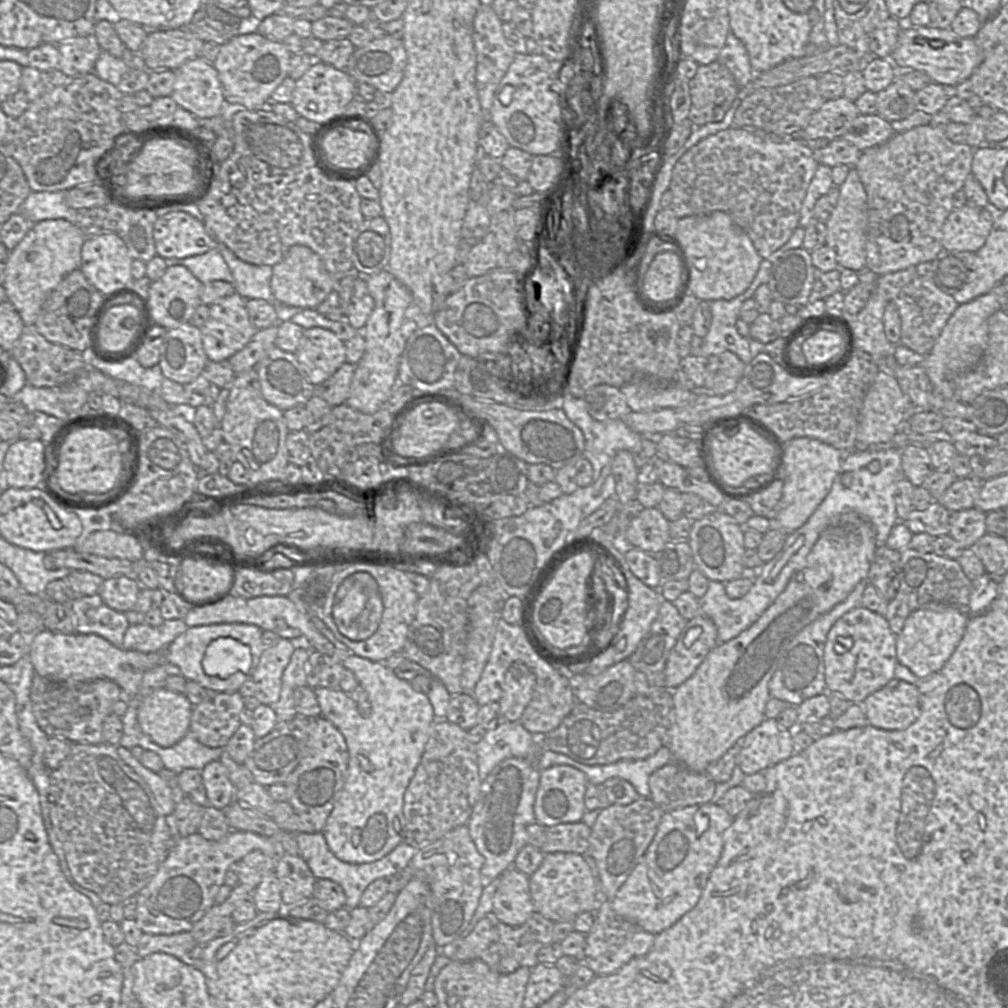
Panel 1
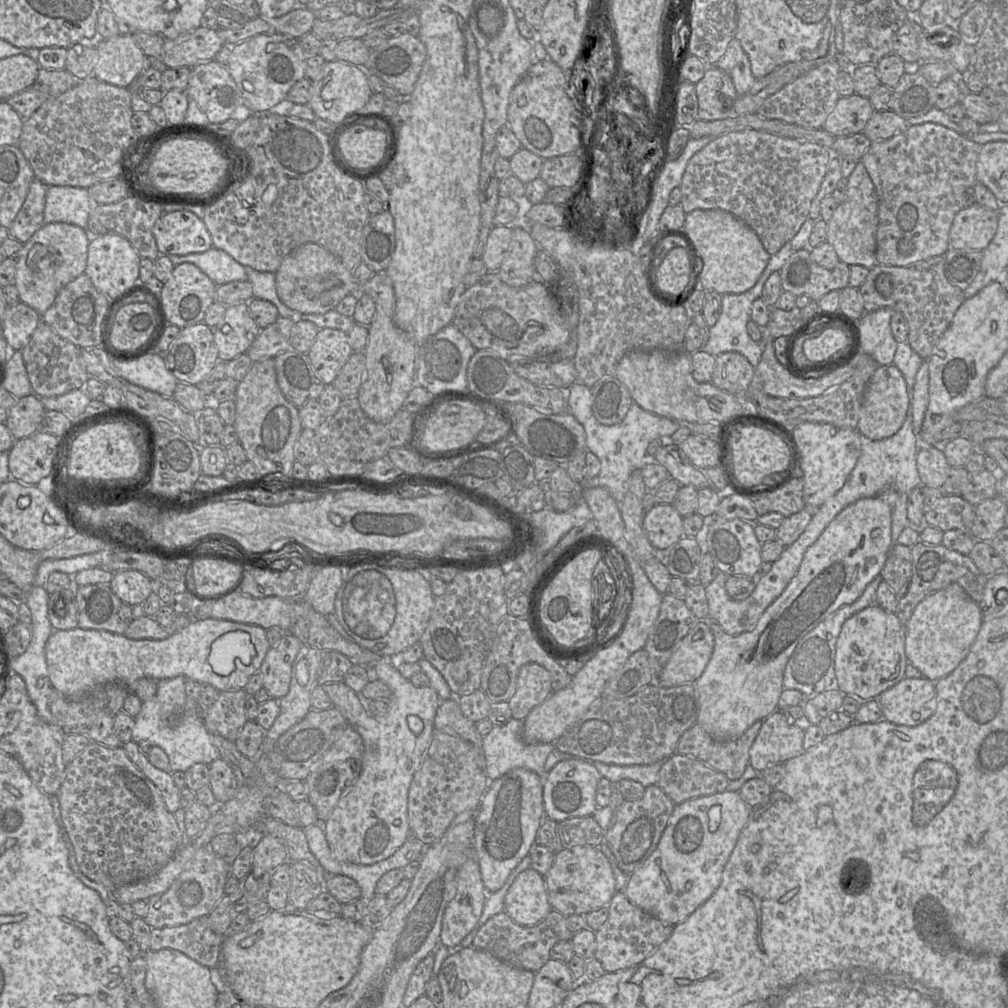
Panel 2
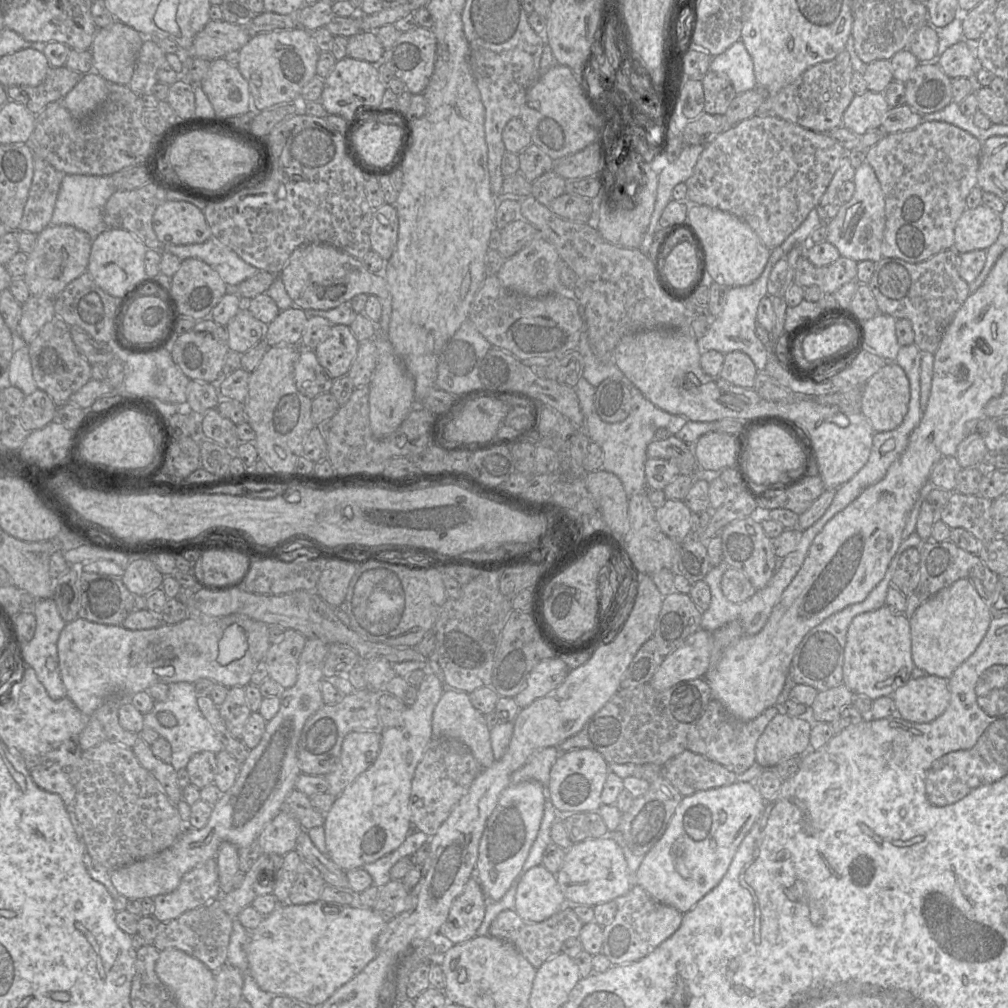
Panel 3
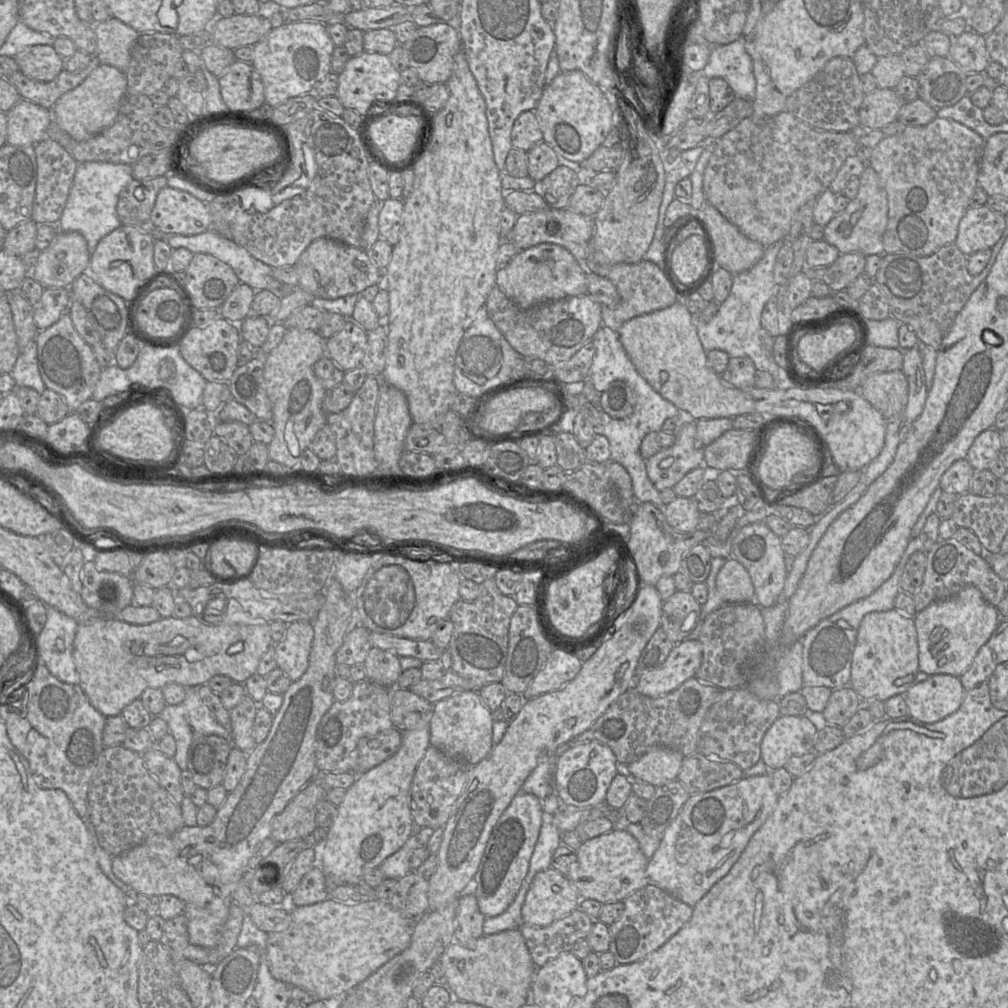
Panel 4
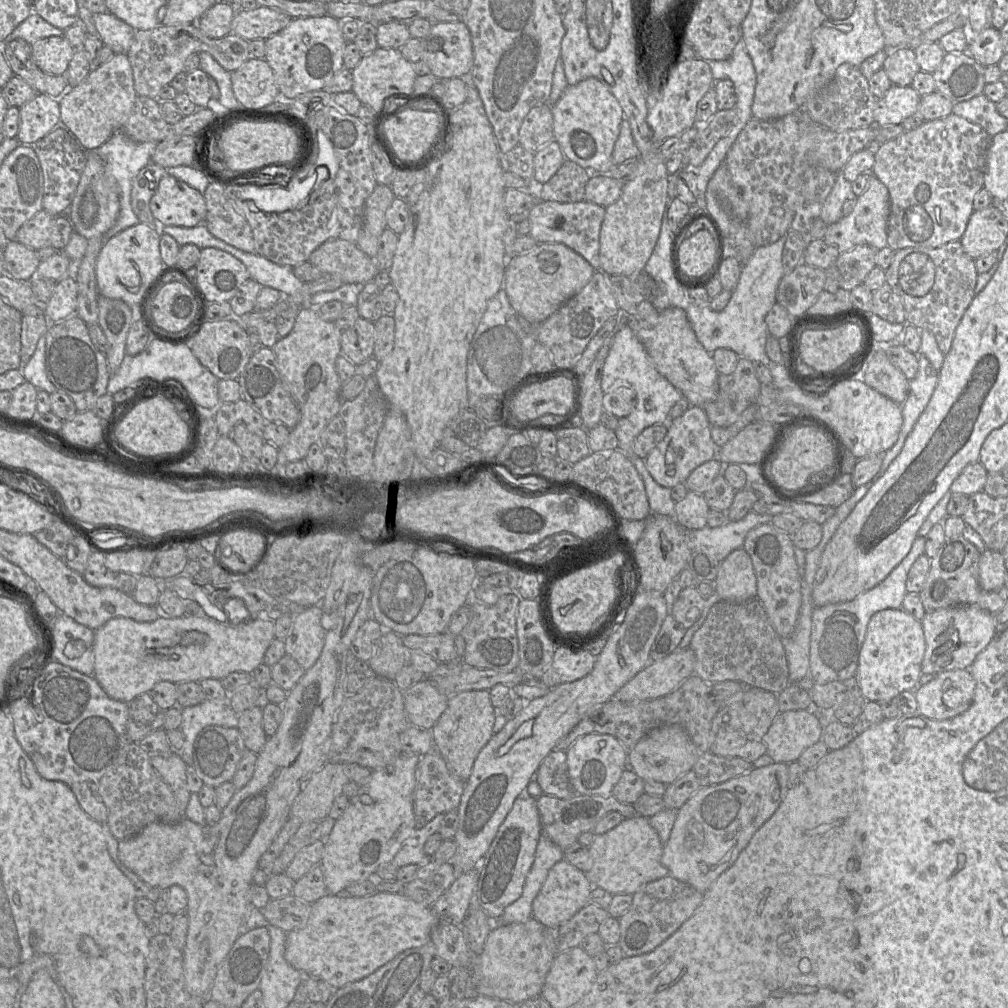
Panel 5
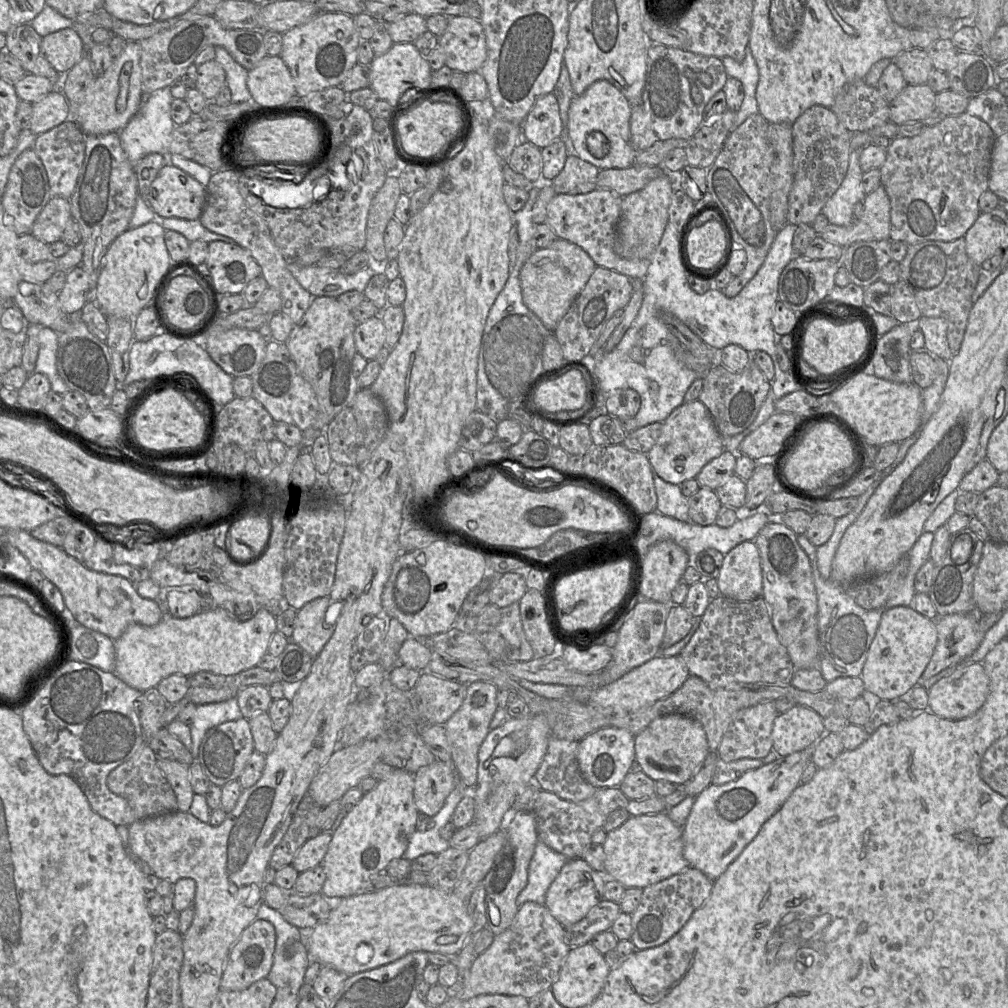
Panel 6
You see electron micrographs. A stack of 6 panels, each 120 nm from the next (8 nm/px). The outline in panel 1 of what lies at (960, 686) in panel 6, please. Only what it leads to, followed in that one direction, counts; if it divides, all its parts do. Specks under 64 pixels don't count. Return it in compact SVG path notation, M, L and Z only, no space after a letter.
M893 678L857 704L862 704L870 725L884 730L904 730L919 716L921 694L917 685Z

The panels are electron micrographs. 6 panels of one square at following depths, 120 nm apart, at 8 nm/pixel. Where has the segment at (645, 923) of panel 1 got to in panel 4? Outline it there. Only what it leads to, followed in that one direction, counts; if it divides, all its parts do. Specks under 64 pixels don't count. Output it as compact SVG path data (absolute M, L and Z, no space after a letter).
M769 773L751 777L743 776L726 786L690 795L676 818L664 831L658 849L648 861L646 873L651 883L694 907L713 885L730 871L752 835L775 809L778 798L773 790Z

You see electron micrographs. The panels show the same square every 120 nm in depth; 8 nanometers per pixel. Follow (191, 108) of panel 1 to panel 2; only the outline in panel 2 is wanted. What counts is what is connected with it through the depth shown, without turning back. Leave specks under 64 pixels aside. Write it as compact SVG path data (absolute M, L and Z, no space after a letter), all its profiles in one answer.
M214 59L191 68L186 93L206 114L210 123L230 119L234 110L242 104L240 91L227 67Z

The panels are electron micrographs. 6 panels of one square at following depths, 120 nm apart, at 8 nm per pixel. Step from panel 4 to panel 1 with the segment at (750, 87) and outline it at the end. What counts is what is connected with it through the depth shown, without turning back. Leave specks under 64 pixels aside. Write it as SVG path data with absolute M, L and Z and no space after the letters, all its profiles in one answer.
M732 31L728 33L717 60L729 69L740 88L750 85L754 71L749 54L744 43Z

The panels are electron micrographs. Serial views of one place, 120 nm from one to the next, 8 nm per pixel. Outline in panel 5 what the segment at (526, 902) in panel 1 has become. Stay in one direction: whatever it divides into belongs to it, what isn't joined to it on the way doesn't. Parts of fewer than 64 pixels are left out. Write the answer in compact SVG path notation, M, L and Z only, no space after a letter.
M563 859L549 870L545 882L534 898L532 917L546 927L559 926L590 903L593 888L594 886L586 873Z

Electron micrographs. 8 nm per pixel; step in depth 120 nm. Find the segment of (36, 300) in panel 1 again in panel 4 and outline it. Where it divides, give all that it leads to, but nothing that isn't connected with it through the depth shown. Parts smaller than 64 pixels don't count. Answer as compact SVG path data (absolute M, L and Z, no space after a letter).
M58 232L50 245L41 252L28 276L32 276L45 289L69 288L77 277L88 271L90 257L82 234Z

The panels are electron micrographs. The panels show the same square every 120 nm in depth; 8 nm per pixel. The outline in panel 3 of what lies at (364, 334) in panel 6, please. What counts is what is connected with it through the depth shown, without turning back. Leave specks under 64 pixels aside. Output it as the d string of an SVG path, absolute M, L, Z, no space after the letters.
M338 324L332 326L329 336L314 352L327 375L336 379L348 373L356 357L359 343L350 326Z

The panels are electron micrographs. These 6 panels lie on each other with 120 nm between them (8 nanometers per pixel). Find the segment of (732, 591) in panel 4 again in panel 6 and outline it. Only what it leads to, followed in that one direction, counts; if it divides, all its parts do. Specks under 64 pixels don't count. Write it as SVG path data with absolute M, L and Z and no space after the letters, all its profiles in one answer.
M745 541L724 556L717 583L722 596L750 601L762 596L762 579L758 548L754 541Z

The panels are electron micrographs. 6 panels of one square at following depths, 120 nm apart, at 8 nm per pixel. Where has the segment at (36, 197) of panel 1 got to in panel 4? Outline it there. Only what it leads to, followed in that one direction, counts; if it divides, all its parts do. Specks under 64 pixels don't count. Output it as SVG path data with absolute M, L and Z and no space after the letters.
M84 162L78 164L65 208L57 224L59 230L63 232L79 232L82 234L87 242L88 251L92 255L99 241L122 225L116 212L116 206L120 192L132 180L132 165L129 164L107 162Z

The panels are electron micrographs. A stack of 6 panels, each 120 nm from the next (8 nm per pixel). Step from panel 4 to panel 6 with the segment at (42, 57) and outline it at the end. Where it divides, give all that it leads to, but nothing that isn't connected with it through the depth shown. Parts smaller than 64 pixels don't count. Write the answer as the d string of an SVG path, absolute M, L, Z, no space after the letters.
M64 28L43 36L41 50L60 75L68 72L86 54L83 41L73 28Z

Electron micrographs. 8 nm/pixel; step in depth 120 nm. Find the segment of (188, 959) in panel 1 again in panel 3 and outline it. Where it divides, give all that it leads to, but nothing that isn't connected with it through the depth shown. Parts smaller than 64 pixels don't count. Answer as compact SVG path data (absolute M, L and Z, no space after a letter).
M217 898L206 905L183 913L178 918L158 923L153 945L159 952L168 948L183 951L204 963L215 975L215 972L227 963L227 950L232 929L233 920L223 910Z

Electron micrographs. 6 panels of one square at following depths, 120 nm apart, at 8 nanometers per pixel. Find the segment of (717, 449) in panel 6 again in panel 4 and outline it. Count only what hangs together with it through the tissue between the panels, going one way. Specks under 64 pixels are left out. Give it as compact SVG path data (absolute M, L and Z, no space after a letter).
M696 421L683 424L671 447L646 460L650 481L659 491L673 488L687 473L703 465L704 447L698 443Z

